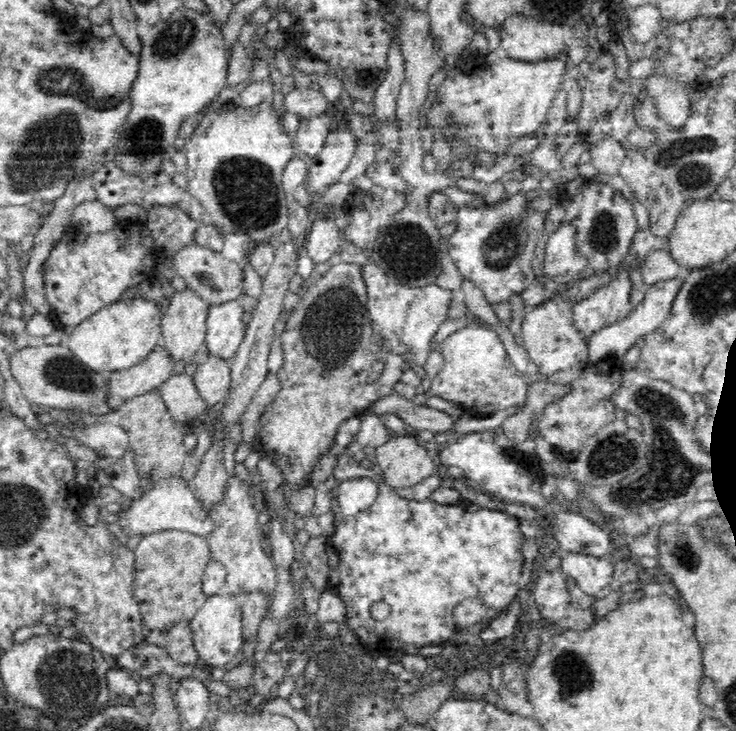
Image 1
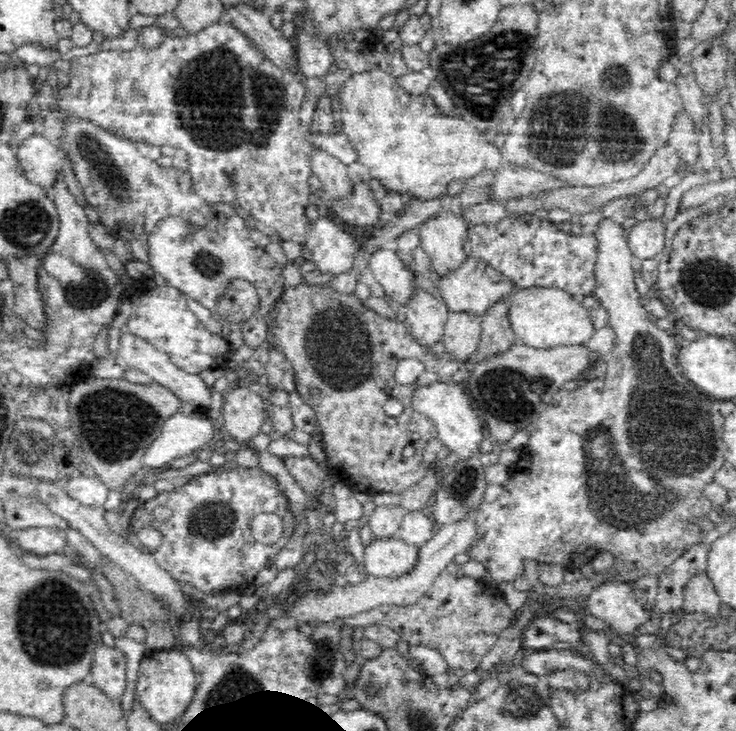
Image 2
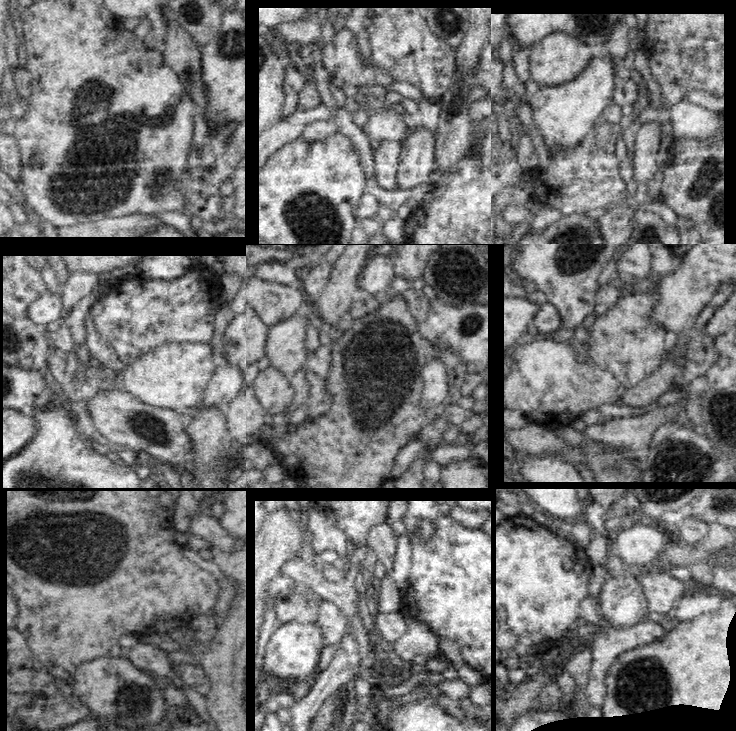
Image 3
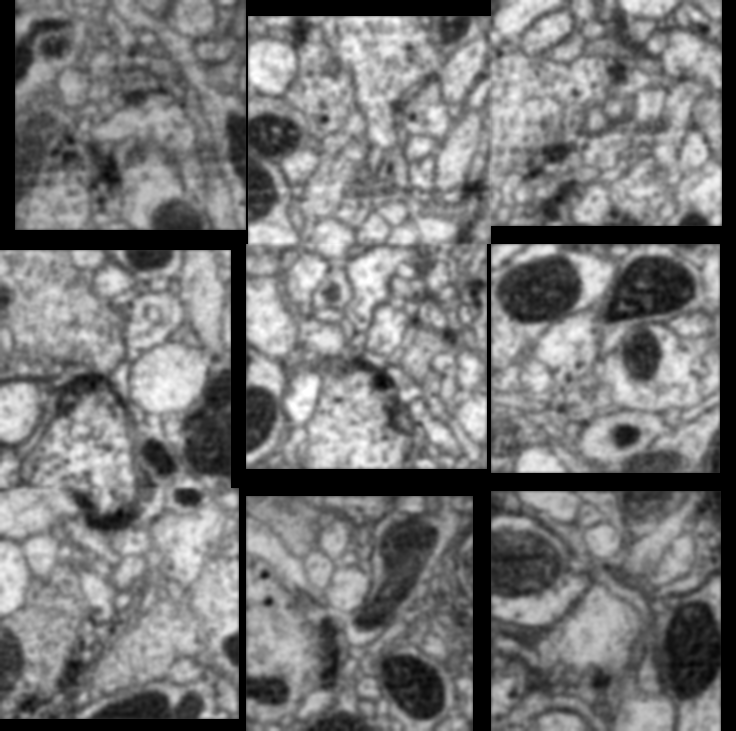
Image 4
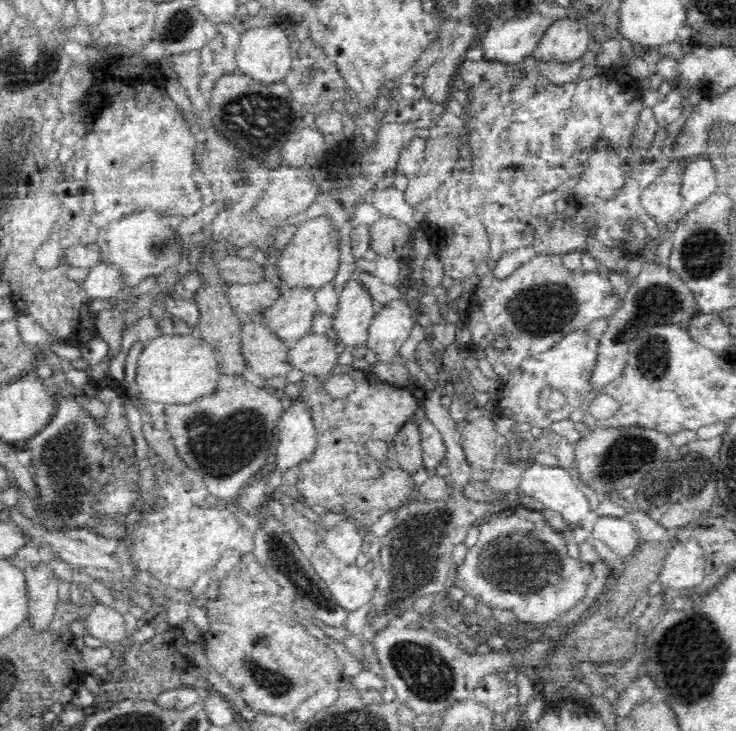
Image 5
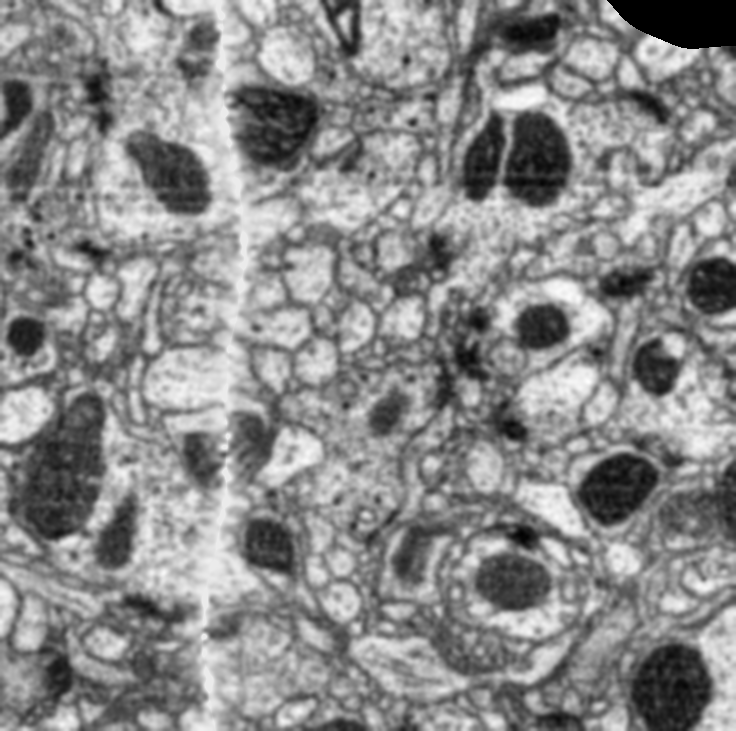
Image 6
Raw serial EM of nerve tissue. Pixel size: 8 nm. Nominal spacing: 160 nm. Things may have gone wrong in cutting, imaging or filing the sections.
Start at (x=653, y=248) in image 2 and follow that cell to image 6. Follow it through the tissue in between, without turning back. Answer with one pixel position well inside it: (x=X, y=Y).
(x=103, y=290)

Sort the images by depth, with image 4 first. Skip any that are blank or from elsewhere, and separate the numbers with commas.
4, 5, 6, 2, 3, 1

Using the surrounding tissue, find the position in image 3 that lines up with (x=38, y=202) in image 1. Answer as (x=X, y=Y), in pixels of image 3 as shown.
(x=87, y=220)

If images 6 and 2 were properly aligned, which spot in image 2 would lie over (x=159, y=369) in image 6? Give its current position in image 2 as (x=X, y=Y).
(x=572, y=311)

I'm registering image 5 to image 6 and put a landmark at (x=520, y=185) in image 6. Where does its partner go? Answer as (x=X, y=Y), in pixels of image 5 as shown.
(x=497, y=170)

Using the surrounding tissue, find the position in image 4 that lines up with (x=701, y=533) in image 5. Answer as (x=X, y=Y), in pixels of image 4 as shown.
(x=685, y=536)

